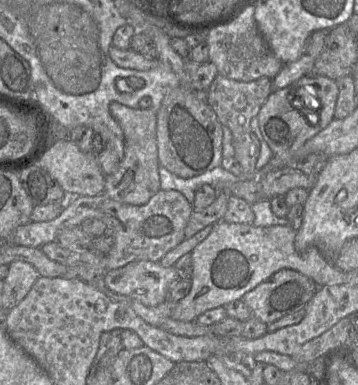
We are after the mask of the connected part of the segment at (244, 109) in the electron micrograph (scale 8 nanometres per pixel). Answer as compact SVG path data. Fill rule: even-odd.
M217 75L206 91L206 102L216 114L220 124L232 133L234 158L242 168L240 179L257 178L255 164L260 153L259 141L250 128L251 119L256 117L268 96L273 91L272 79L261 77L251 82L240 82Z

